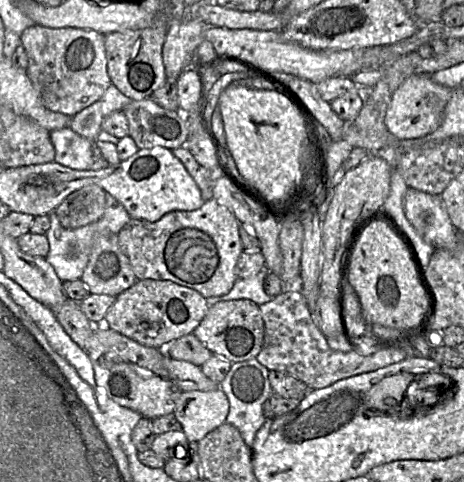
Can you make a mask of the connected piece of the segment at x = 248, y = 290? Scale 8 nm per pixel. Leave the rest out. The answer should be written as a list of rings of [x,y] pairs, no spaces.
[[[265,266],[251,278],[237,279],[227,294],[207,298],[207,304],[211,307],[221,301],[249,299],[260,306],[271,301],[274,297],[268,295],[263,288],[264,279],[268,272],[269,270]]]

